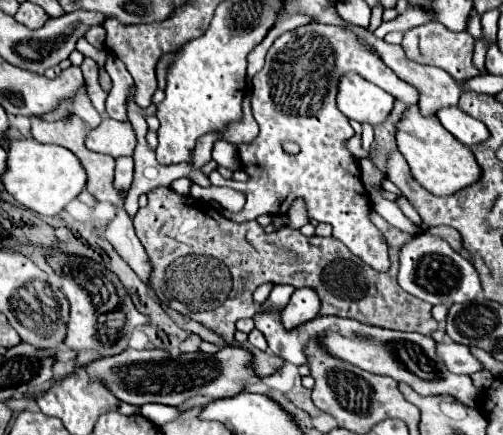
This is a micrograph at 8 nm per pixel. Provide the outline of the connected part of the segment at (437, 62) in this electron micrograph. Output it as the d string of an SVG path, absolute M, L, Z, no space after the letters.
M431 23L431 25L421 25L405 33L401 47L405 49L405 55L413 59L415 63L423 63L423 41L425 41L425 65L441 67L449 71L455 79L467 79L473 75L479 75L479 71L471 63L471 53L473 53L473 37L467 31L449 31L441 23Z

